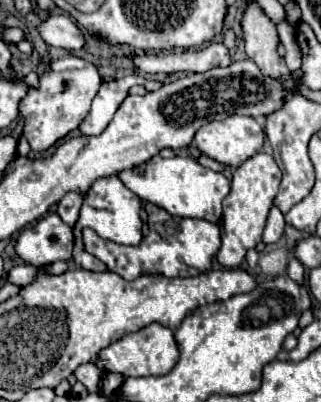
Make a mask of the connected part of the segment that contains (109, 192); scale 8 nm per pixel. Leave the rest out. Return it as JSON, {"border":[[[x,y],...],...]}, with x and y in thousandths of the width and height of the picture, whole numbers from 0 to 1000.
{"border":[[[361,435],[299,450],[299,460],[287,460],[287,470],[274,470],[274,480],[262,480],[262,510],[249,520],[249,545],[231,560],[231,634],[224,634],[231,659],[274,669],[274,674],[299,674],[299,679],[324,674],[324,654],[305,649],[293,634],[280,634],[262,619],[262,604],[255,604],[262,565],[287,565],[318,595],[343,595],[374,609],[436,609],[442,550],[430,545],[430,520],[442,520],[436,490],[424,480],[411,480],[399,465],[386,465]]]}

